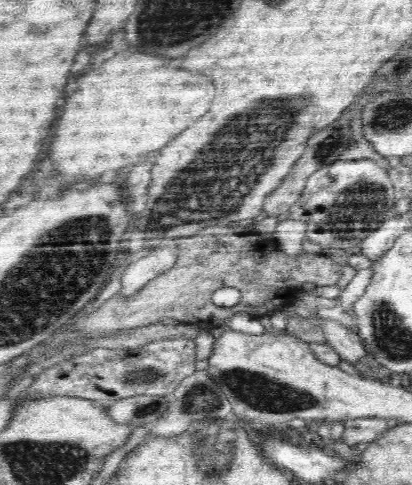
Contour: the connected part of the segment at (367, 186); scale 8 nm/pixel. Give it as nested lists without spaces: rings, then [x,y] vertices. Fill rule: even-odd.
[[[372,159],[335,161],[324,164],[308,177],[305,188],[288,211],[290,220],[306,223],[305,237],[322,246],[322,249],[342,249],[360,246],[363,239],[394,210],[396,197],[393,185]],[[388,211],[388,213],[386,213]]]

